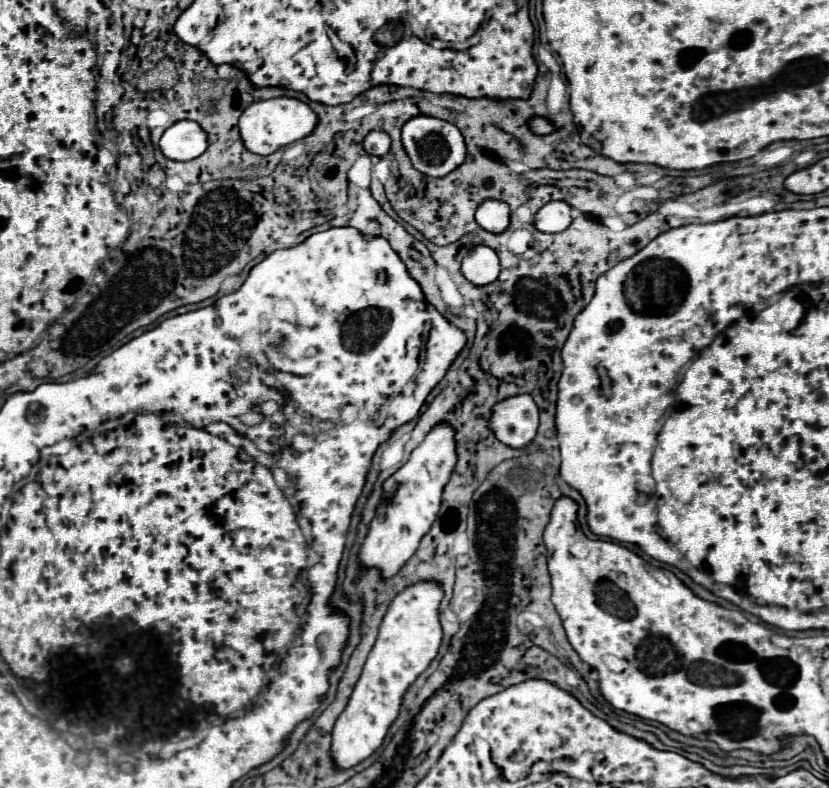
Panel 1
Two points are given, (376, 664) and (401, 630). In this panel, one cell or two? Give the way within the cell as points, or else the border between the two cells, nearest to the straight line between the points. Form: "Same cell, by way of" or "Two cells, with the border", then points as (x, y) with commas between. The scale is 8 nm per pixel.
Same cell, by way of (391, 648)

